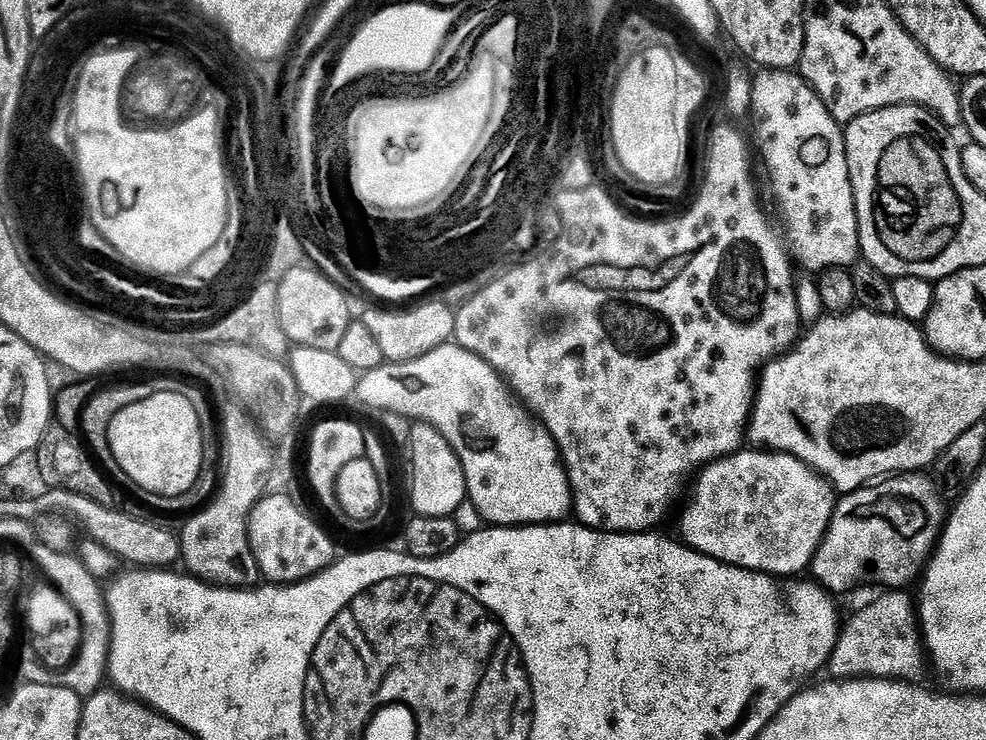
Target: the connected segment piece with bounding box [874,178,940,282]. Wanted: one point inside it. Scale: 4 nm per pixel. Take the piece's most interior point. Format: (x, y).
(897, 209)

